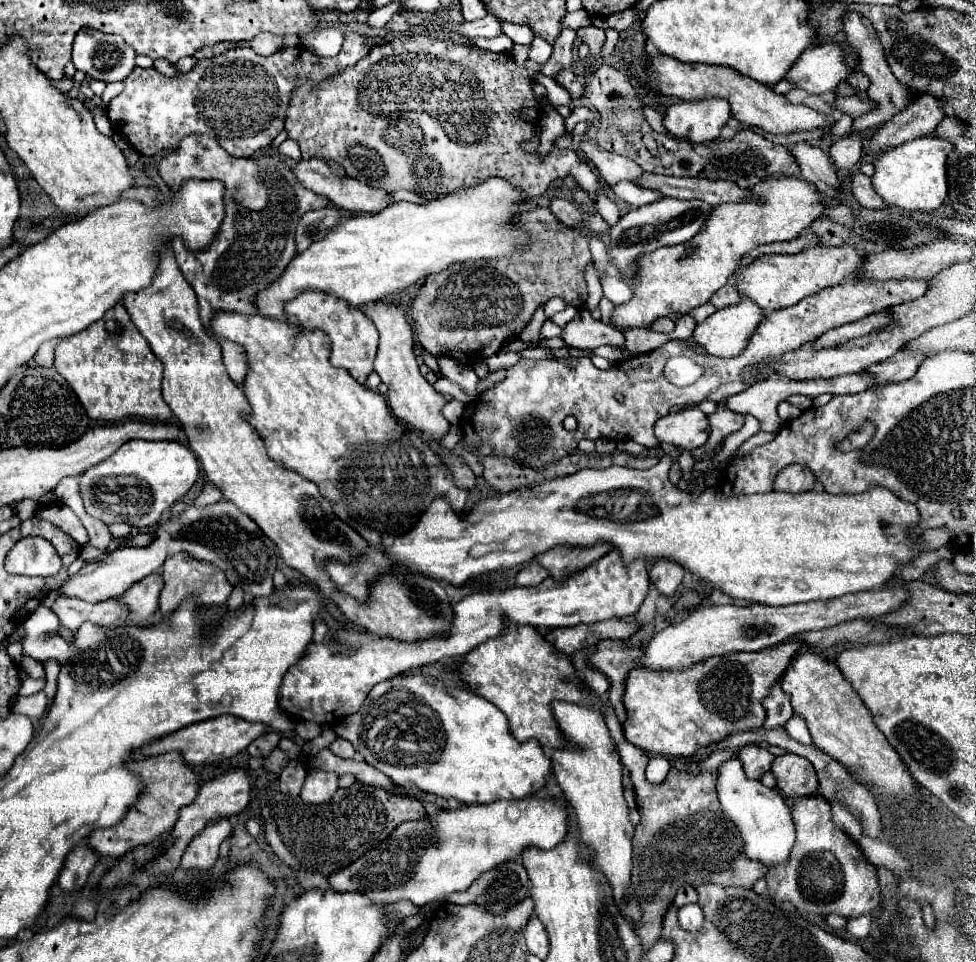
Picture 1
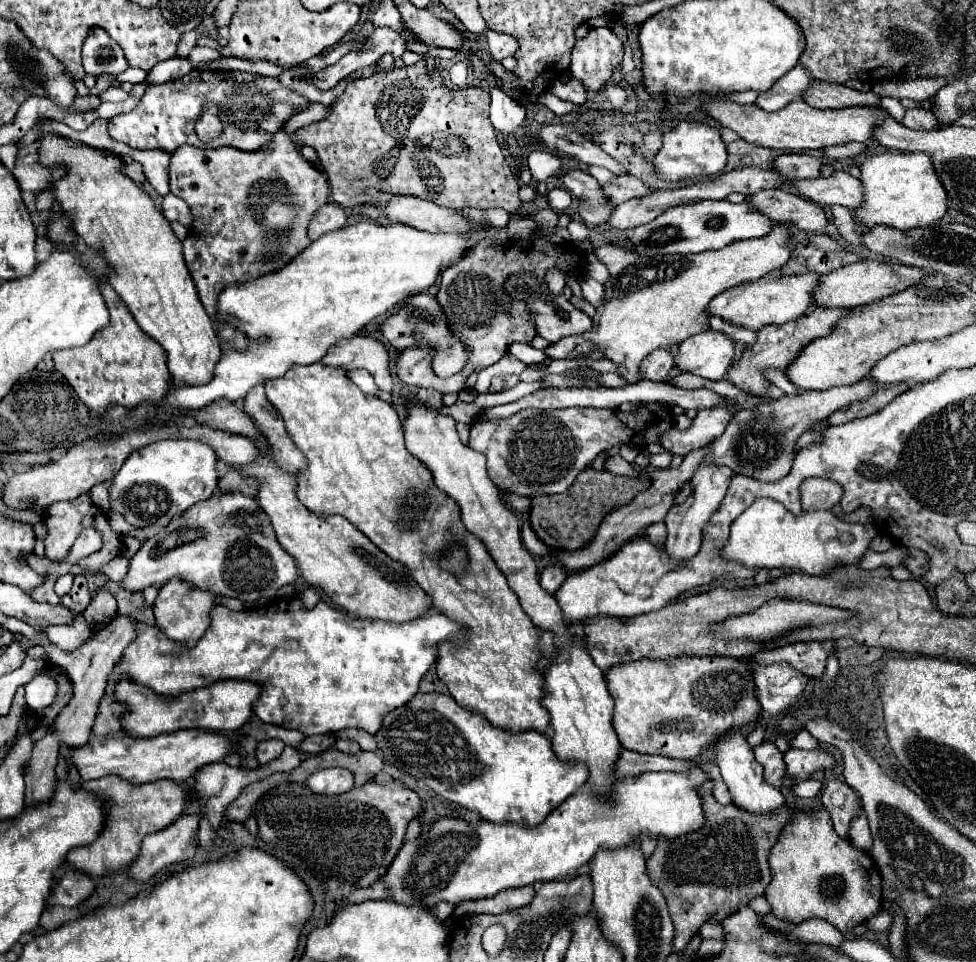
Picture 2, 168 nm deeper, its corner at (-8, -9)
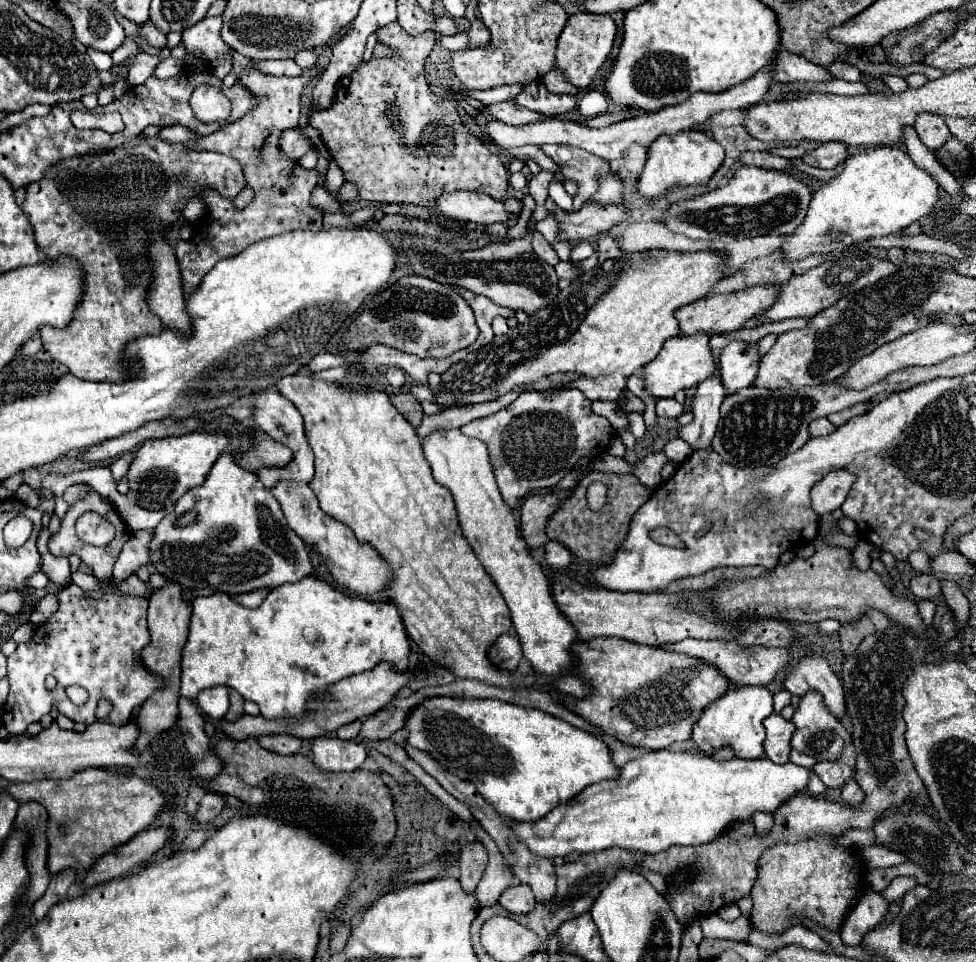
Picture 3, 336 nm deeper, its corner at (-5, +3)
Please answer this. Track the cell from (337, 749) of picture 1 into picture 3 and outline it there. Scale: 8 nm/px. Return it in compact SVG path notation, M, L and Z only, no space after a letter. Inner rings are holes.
M351 721L351 723L337 729L337 737L339 739L355 739L359 729L361 729L361 721Z

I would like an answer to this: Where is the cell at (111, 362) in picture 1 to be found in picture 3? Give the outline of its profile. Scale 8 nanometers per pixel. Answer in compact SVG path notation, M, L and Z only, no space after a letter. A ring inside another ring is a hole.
M141 139L129 141L123 147L117 147L99 155L85 155L63 165L55 165L43 181L27 185L27 199L23 211L29 215L29 221L35 229L37 245L43 249L47 259L57 255L73 255L85 269L85 295L75 311L75 317L67 329L43 327L41 339L45 351L65 365L71 375L87 381L105 381L105 383L123 383L139 375L139 363L125 357L125 349L139 337L159 335L163 331L161 321L147 309L145 289L149 285L149 271L145 267L145 241L151 229L163 231L167 225L179 219L179 213L187 197L197 195L201 189L213 187L227 197L235 197L245 187L245 177L241 165L219 153L211 151L187 151L183 143L163 143L159 139Z

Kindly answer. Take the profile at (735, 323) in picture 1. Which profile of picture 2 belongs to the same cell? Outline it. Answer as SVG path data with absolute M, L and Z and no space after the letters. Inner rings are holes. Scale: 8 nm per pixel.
M704 331L676 347L674 367L708 381L720 381L734 355L734 341L720 331Z

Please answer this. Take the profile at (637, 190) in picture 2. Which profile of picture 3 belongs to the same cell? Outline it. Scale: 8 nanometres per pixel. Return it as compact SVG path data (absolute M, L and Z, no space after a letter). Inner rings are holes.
M543 145L541 149L551 155L553 161L557 161L565 179L577 183L573 211L579 211L581 205L585 205L599 191L599 177L613 175L609 161L603 161L579 147Z

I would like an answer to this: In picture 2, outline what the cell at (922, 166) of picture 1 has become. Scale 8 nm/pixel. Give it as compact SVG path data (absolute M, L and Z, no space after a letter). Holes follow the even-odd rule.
M884 153L872 155L860 163L860 183L864 199L860 209L854 209L854 221L858 231L868 231L876 225L892 229L914 229L928 227L930 223L944 217L946 191L938 181L930 157L926 153Z

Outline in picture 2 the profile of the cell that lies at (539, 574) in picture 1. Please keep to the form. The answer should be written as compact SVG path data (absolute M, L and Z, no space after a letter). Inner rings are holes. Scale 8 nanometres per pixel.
M550 565L542 571L540 575L540 585L548 591L548 593L556 593L558 587L564 583L564 579L568 577L566 569L562 569L562 565Z

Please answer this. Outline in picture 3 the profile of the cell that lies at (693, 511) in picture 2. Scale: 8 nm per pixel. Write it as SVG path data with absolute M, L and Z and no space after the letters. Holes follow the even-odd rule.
M719 373L695 389L691 399L693 421L689 425L679 427L679 437L693 449L693 451L711 451L711 441L715 437L719 423L719 407L725 399L723 385L719 385Z

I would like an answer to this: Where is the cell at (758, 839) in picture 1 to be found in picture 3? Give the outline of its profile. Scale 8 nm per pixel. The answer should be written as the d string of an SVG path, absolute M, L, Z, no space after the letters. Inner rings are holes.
M731 687L719 701L711 703L703 711L701 719L693 727L693 741L705 747L707 753L717 753L721 747L731 747L739 759L761 759L763 751L763 719L773 713L773 697L765 687Z

